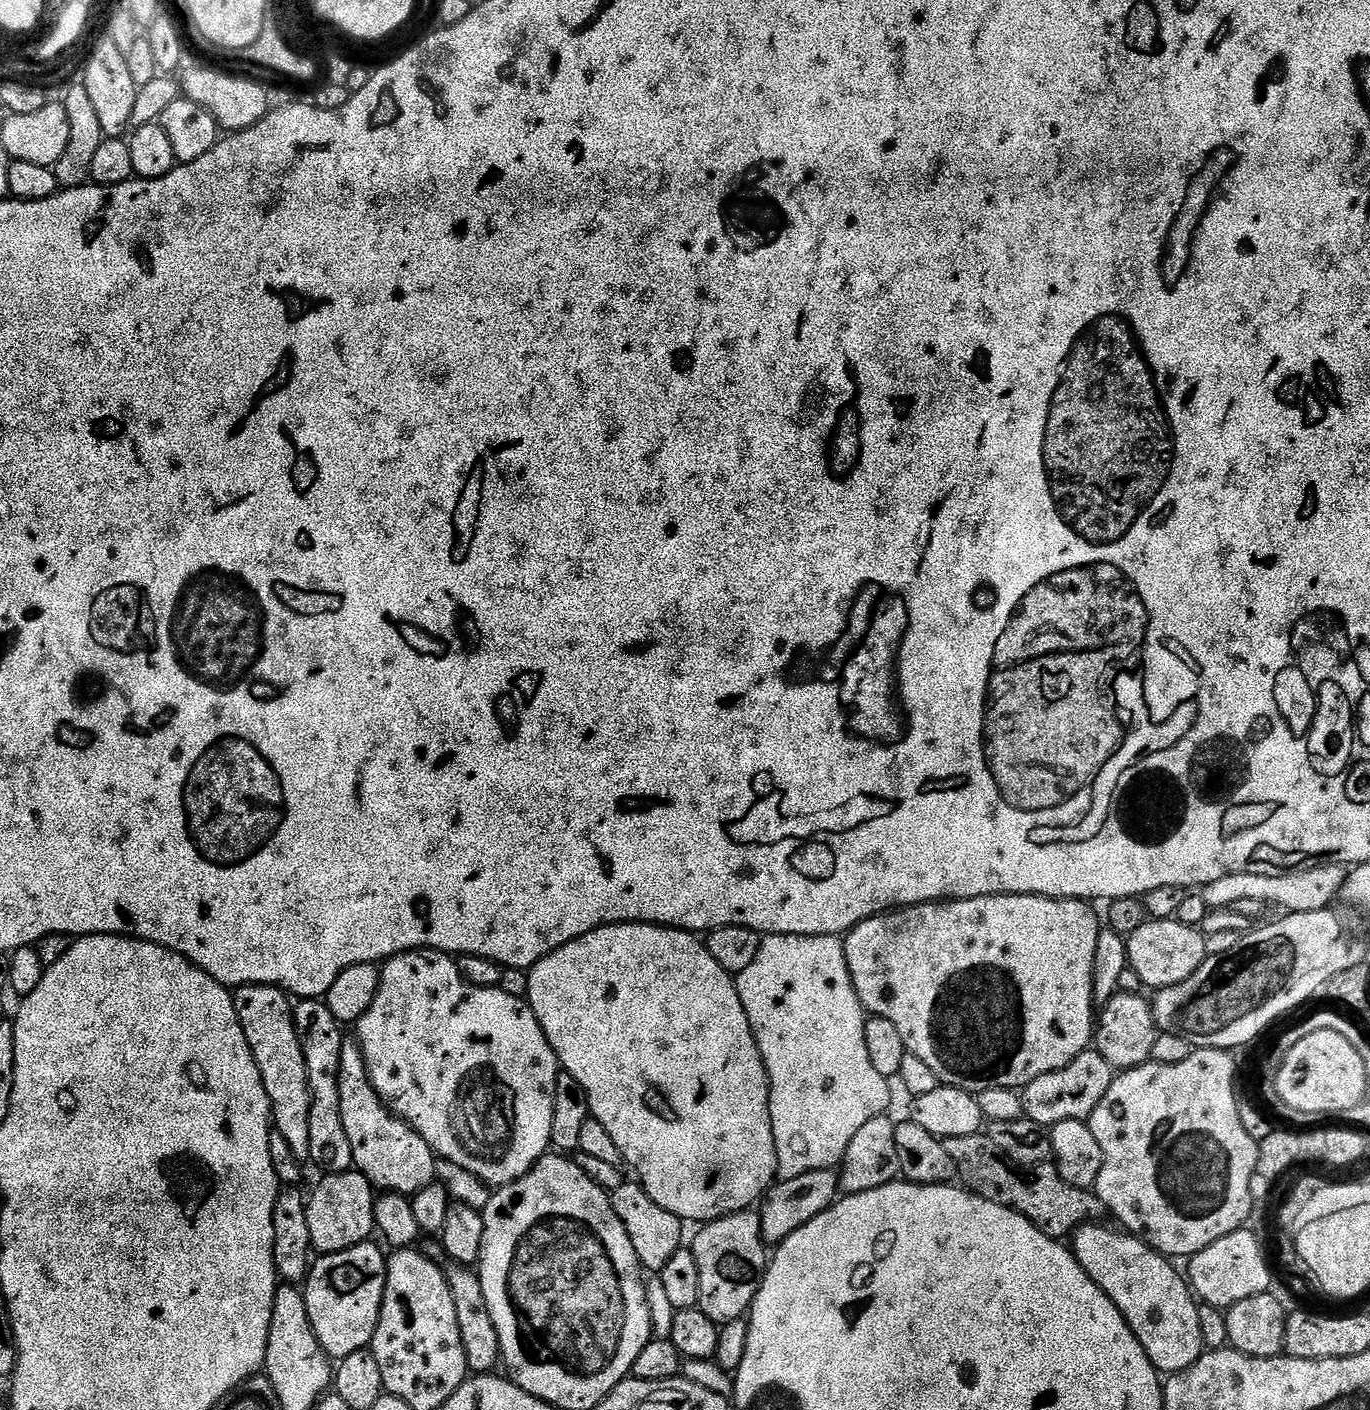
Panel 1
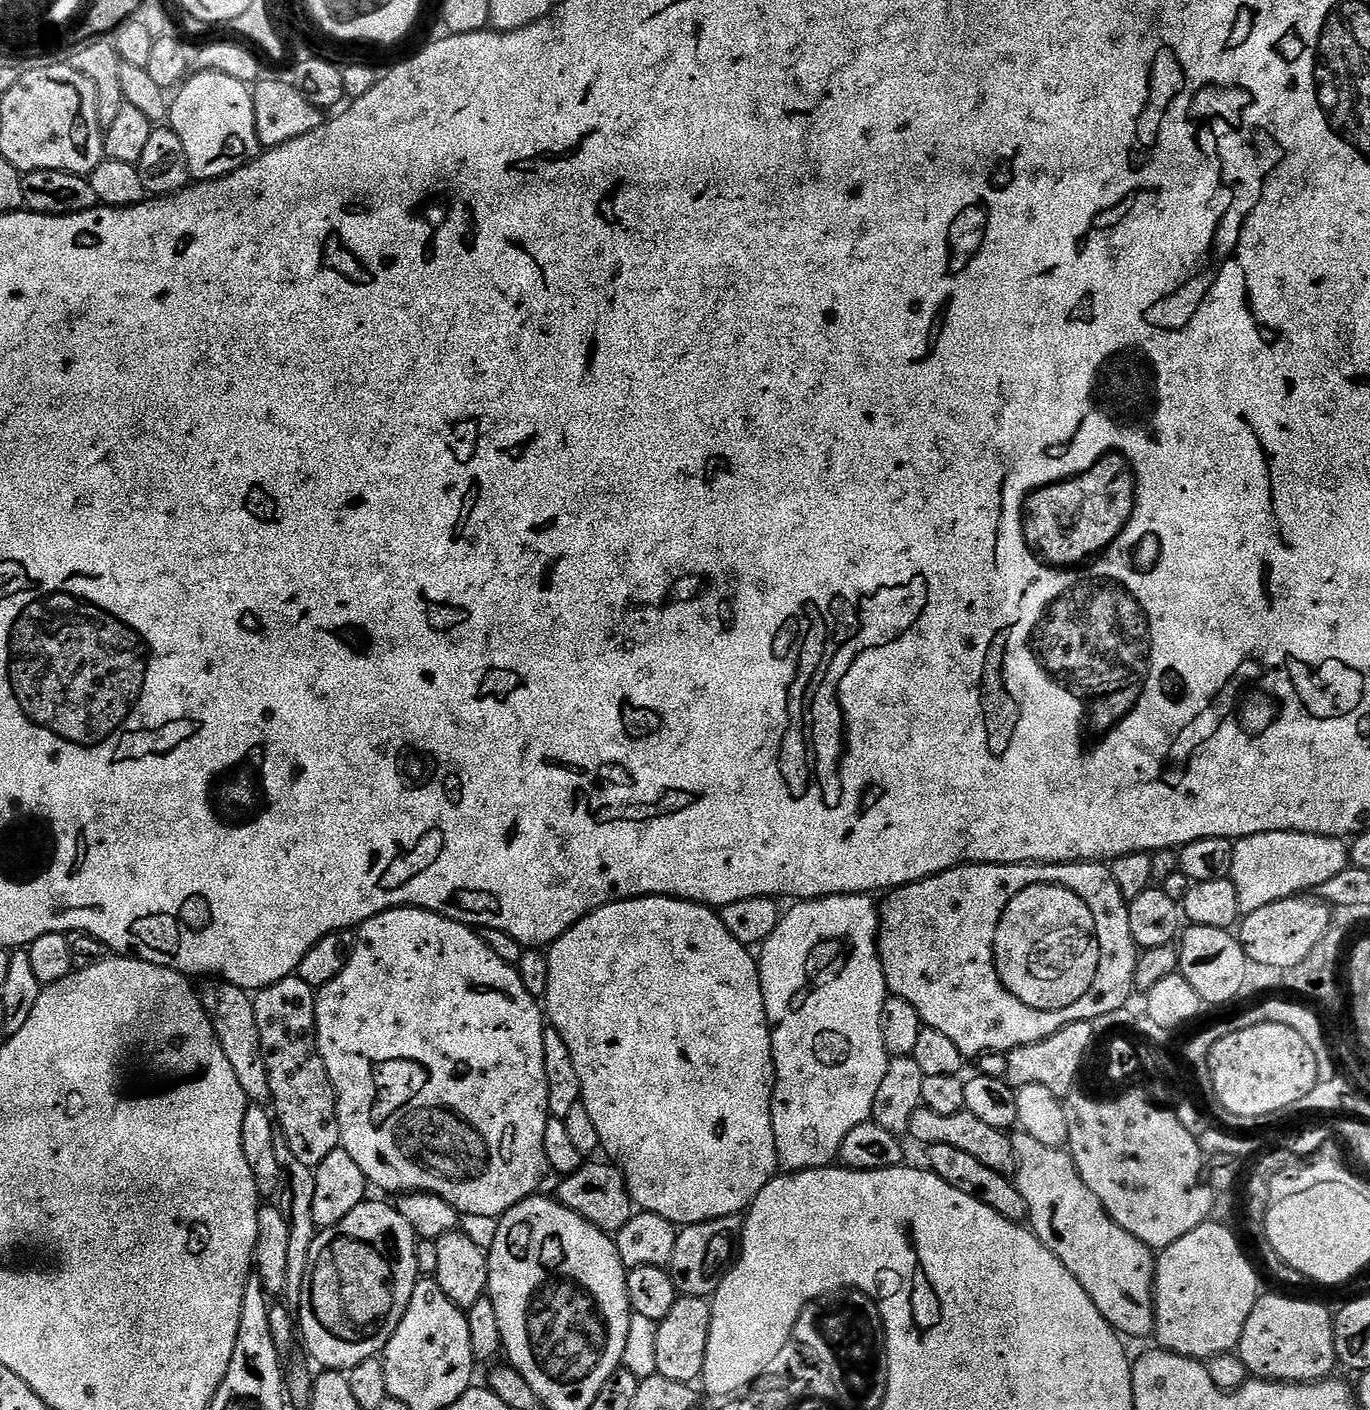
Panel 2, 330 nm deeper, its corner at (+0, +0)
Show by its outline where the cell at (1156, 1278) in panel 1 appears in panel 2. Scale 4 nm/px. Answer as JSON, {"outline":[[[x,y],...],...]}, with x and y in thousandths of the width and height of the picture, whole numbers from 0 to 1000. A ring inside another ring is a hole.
{"outline":[[[746,801],[737,806],[742,819],[742,844],[749,850],[750,865],[754,874],[787,906],[799,926],[818,948],[842,947],[844,941],[842,911],[845,891],[828,875],[819,872],[801,852],[799,844],[790,838],[785,826],[777,814],[761,813]]]}

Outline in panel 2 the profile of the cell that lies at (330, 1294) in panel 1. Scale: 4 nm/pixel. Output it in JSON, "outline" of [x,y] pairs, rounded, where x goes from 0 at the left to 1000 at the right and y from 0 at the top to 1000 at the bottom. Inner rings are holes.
{"outline":[[[266,850],[266,853],[258,855],[258,858],[255,858],[255,861],[253,861],[253,864],[250,864],[250,867],[247,867],[242,871],[237,871],[233,874],[234,877],[228,881],[226,888],[228,891],[234,891],[234,894],[230,894],[229,899],[226,902],[226,916],[228,913],[228,930],[231,933],[231,936],[219,936],[218,939],[218,945],[220,948],[222,947],[222,956],[231,965],[236,972],[243,973],[253,974],[258,969],[261,969],[261,966],[267,966],[268,965],[277,962],[280,958],[280,955],[285,952],[285,949],[288,946],[288,943],[291,943],[291,938],[293,938],[293,932],[296,932],[296,926],[299,923],[299,921],[302,918],[307,901],[305,901],[305,892],[304,891],[304,876],[299,870],[299,867],[296,867],[296,864],[293,864],[293,861],[285,854],[280,854],[277,851]]]}

